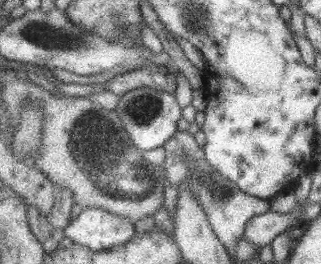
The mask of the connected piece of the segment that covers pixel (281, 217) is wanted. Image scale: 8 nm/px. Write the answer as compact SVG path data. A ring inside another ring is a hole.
M297 203L292 212L278 214L270 210L264 214L252 216L246 223L243 238L246 242L253 244L254 247L262 248L273 240L276 235L284 232L288 226L296 224L296 218L304 213L304 203Z

